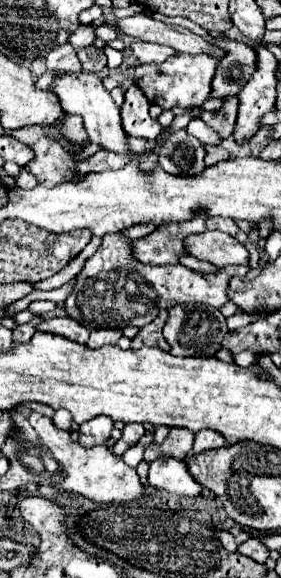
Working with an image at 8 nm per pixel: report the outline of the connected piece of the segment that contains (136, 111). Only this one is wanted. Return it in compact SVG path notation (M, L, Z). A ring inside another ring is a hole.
M131 85L125 93L125 103L121 105L121 121L127 135L147 141L155 141L157 135L161 135L163 127L157 123L157 119L151 119L149 107L151 103L143 91L139 91L137 85Z

